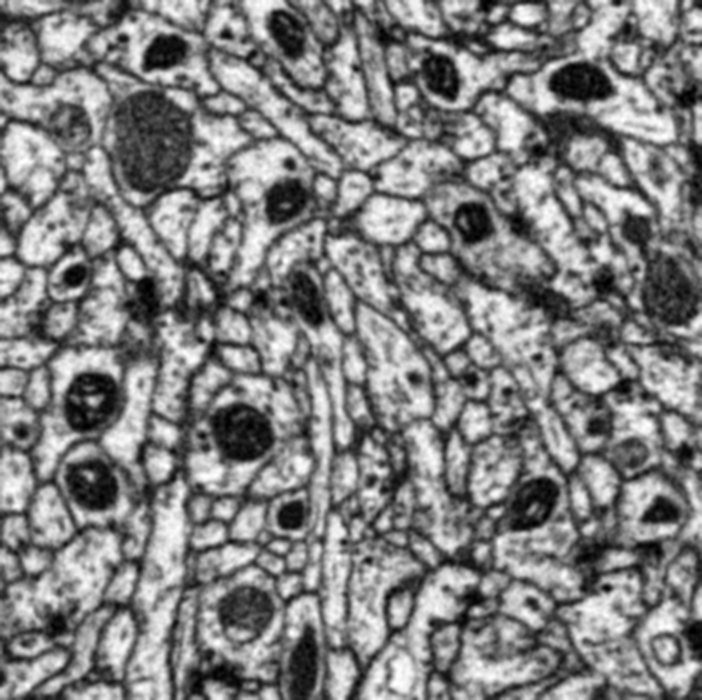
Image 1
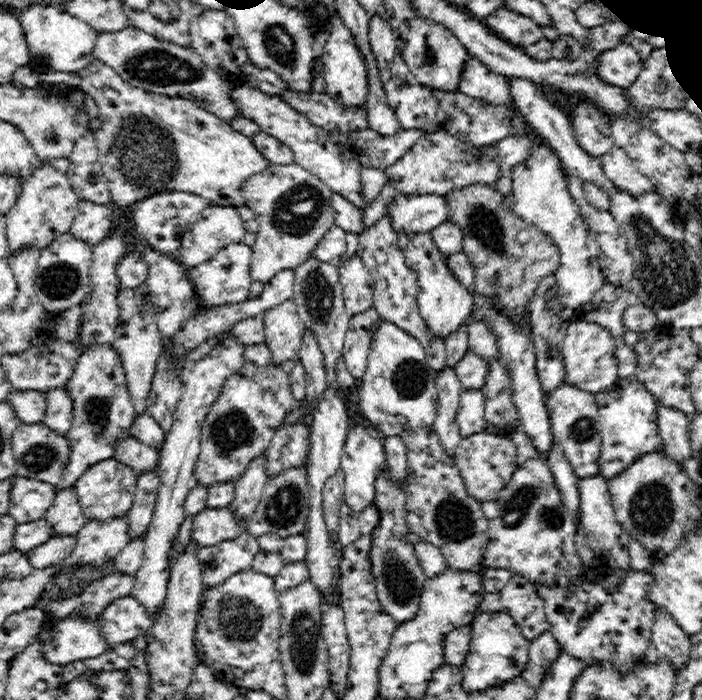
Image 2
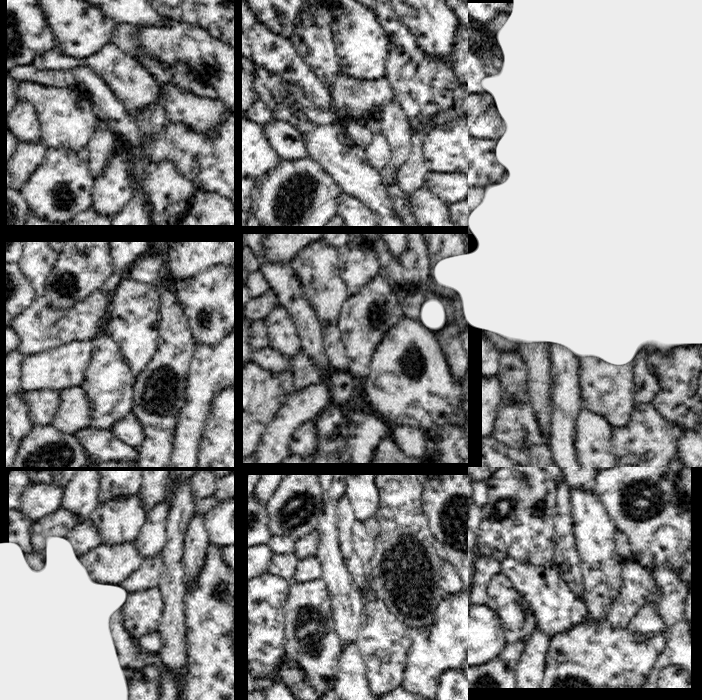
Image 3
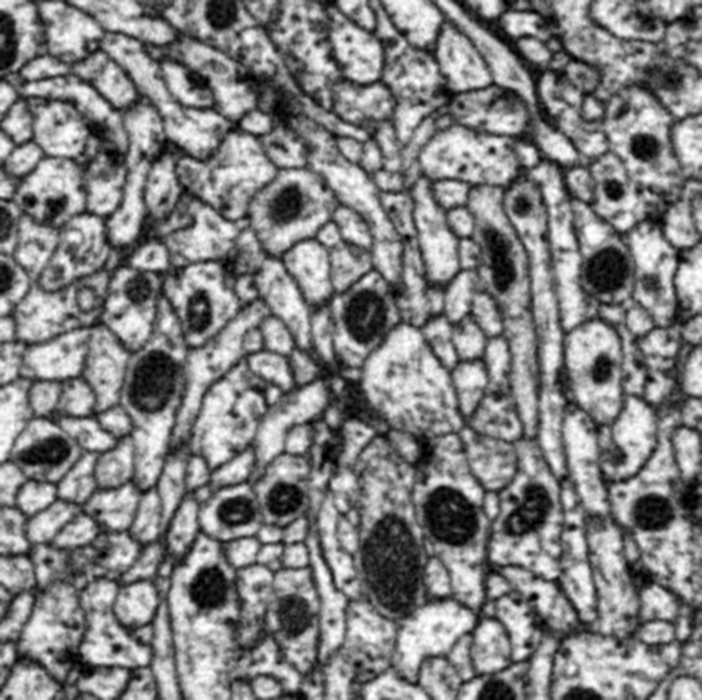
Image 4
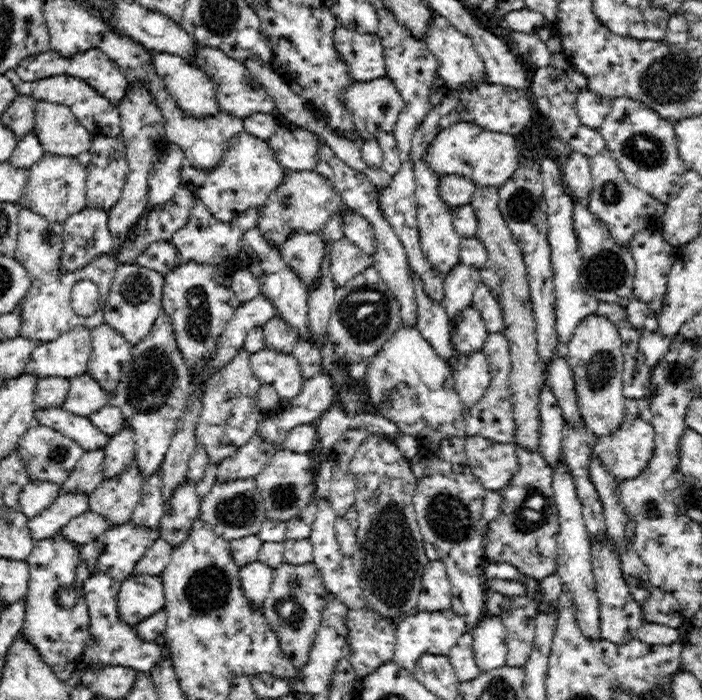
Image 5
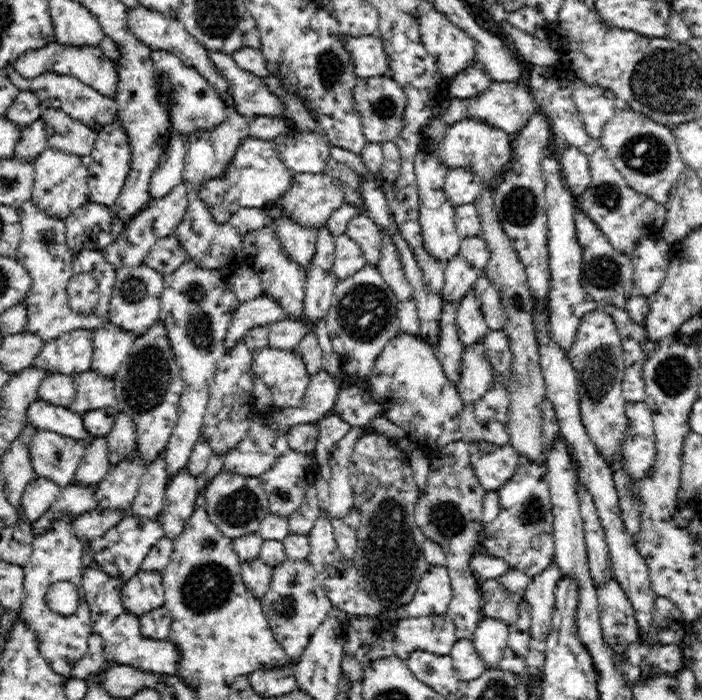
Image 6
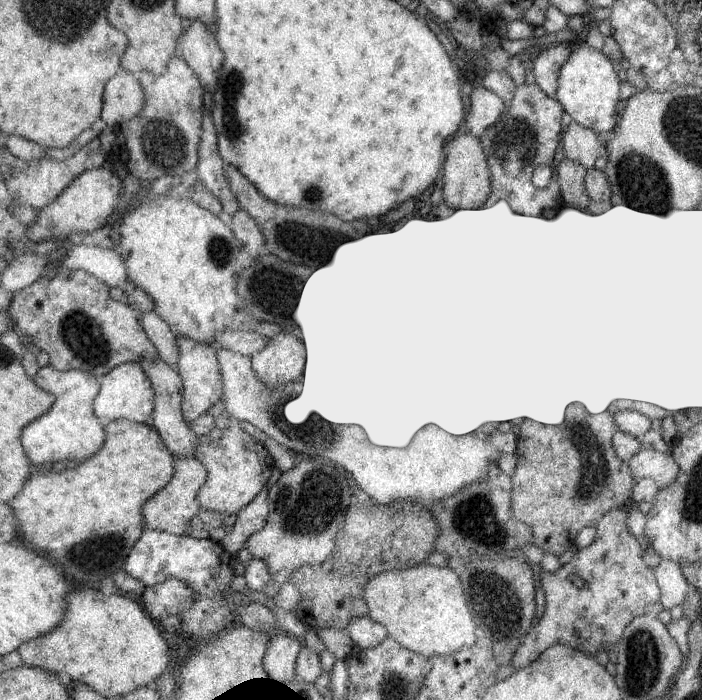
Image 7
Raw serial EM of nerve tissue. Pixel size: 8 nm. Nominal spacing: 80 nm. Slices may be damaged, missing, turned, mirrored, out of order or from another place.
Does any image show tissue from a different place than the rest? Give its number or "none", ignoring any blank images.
7

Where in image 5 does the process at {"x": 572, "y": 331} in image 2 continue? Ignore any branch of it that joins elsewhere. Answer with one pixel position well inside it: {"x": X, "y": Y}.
{"x": 594, "y": 352}

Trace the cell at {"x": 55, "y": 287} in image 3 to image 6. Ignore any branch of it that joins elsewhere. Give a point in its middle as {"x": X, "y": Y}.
{"x": 88, "y": 228}

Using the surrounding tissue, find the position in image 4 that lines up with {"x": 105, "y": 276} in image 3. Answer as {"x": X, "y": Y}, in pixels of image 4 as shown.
{"x": 100, "y": 268}

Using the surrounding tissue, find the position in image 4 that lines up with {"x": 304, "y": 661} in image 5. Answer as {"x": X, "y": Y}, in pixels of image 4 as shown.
{"x": 304, "y": 661}

